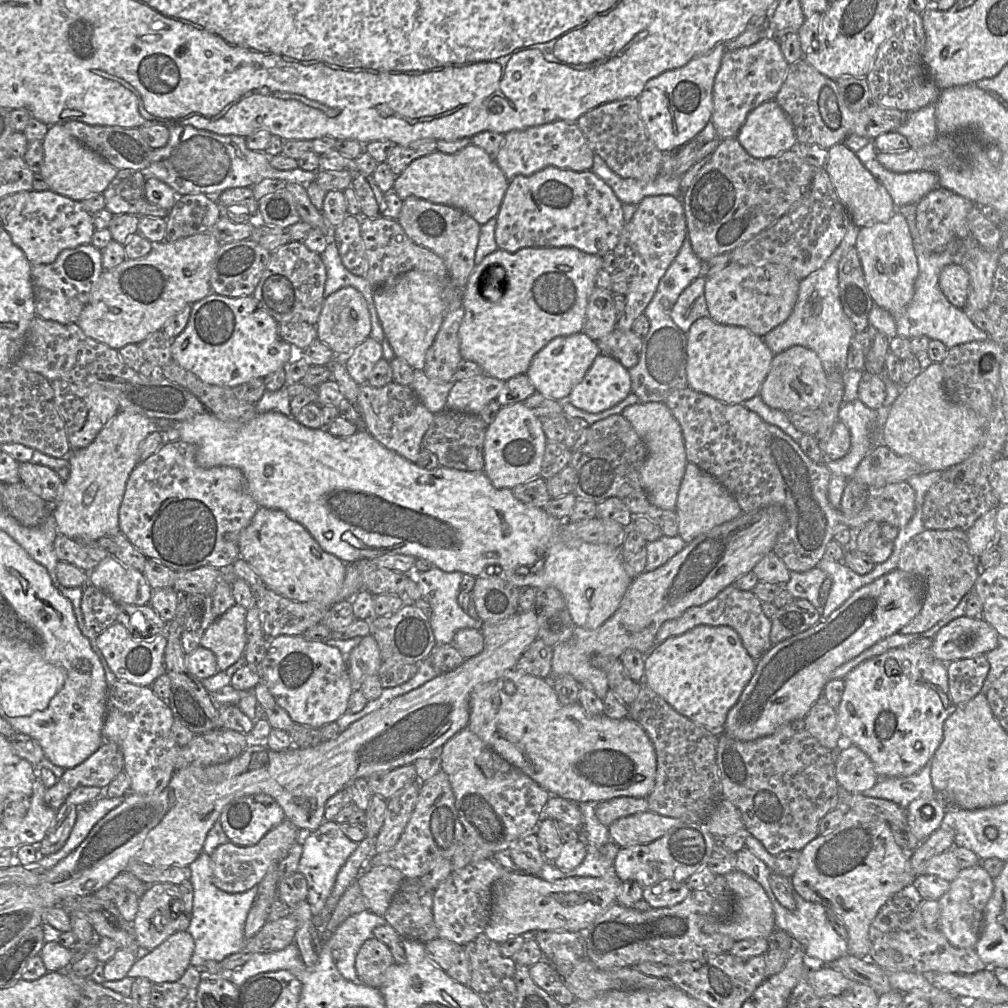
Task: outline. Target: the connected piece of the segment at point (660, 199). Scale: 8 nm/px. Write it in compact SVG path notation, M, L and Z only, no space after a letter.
M670 195L649 196L636 205L636 211L631 220L625 223L619 241L613 250L618 271L625 273L628 290L625 294L625 309L619 314L617 328L622 331L632 330L633 323L642 314L653 298L660 279L678 254L687 235L686 219L680 198Z

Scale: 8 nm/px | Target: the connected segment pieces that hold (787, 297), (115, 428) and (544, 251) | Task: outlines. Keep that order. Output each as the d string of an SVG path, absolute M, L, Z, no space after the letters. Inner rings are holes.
M730 262L718 272L705 272L702 276L705 276L704 295L709 312L708 317L720 324L743 327L760 337L766 335L790 316L798 297L800 280L788 269L777 264L742 266Z
M119 411L98 433L86 448L72 451L68 455L70 474L62 485L62 494L53 506L58 534L74 540L93 540L111 537L119 530L119 508L124 497L127 480L138 464L139 447L147 436L157 430L155 420L138 413Z
M526 247L517 250L514 253L509 253L502 249L497 249L494 252L486 255L483 260L474 266L468 281L463 288L463 306L464 318L459 328L460 338L460 353L464 360L469 360L477 363L483 370L483 374L491 377L508 381L518 375L526 374L533 357L551 340L560 336L569 336L579 332L583 332L585 323L586 308L589 297L596 287L596 276L602 268L602 257L584 253L576 248L571 247ZM501 266L505 270L504 292L498 301L492 302L483 296L483 292L487 292L486 288L494 285L492 274L486 274L487 270L493 270Z

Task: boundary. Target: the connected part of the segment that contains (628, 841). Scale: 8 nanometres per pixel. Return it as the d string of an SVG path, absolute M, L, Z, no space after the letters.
M648 810L619 818L608 830L611 840L623 848L653 842L682 822Z

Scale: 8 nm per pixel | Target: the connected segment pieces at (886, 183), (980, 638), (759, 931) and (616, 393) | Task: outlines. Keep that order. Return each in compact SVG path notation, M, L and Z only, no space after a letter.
M869 142L855 154L869 173L885 187L896 208L917 204L927 193L939 187L939 178L936 173L891 172L878 162L877 153L874 142Z
M965 616L955 618L933 637L931 652L940 661L986 654L998 645L998 632L984 619Z
M733 870L724 877L733 896L734 911L727 921L719 924L719 933L736 942L756 938L768 939L777 929L774 910L763 887L752 877L738 870Z
M599 354L567 400L579 410L597 414L616 406L630 393L628 369L612 357Z

